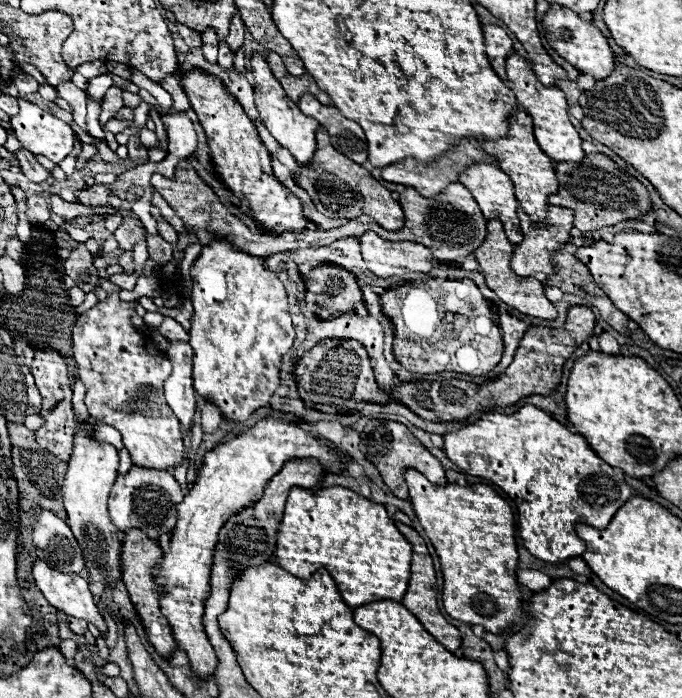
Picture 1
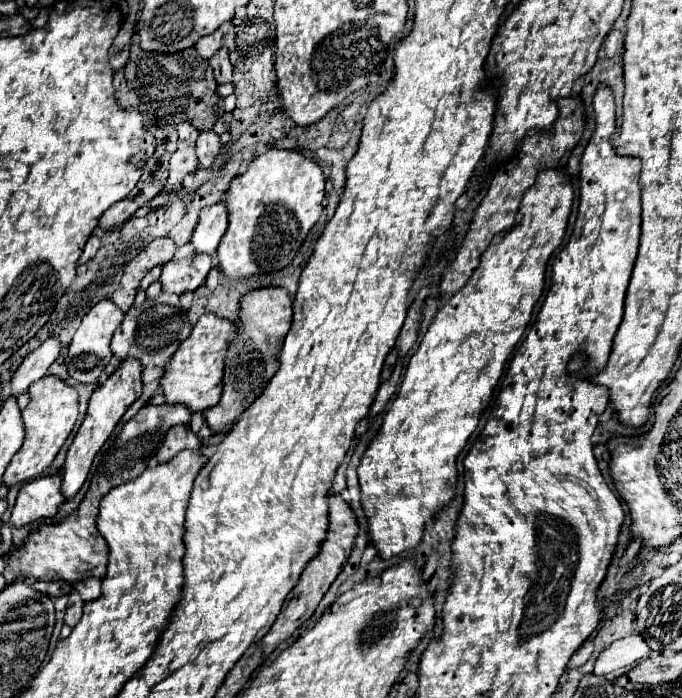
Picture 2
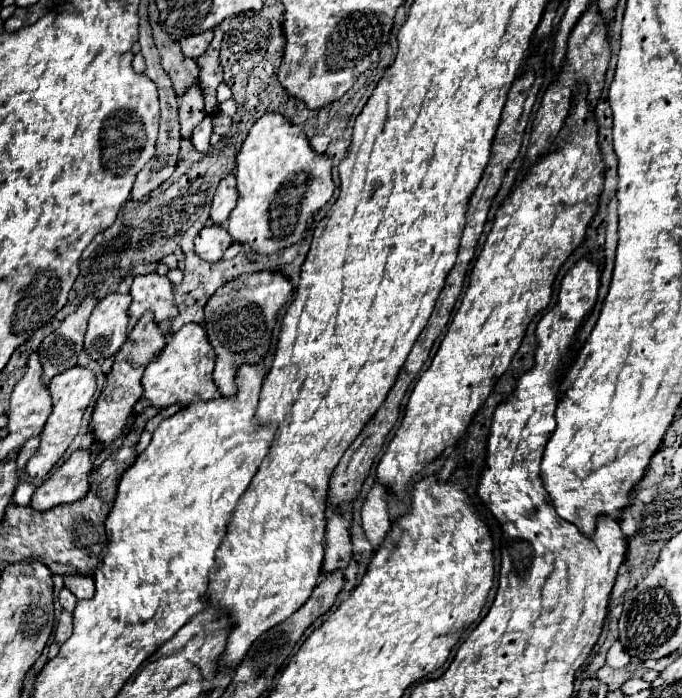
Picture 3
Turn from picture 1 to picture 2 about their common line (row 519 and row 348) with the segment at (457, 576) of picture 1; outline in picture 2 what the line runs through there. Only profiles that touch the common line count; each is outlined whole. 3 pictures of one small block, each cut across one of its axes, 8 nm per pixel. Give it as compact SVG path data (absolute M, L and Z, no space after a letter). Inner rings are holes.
M544 170L538 174L538 182L524 194L520 202L518 214L522 216L518 218L516 226L492 238L466 286L436 312L420 348L410 358L400 392L390 410L384 414L382 426L370 440L358 466L362 508L366 512L371 543L382 560L416 548L424 536L426 522L432 520L454 498L458 478L456 456L462 452L470 434L474 432L480 412L488 406L494 386L502 376L504 364L522 338L534 304L542 296L546 264L564 238L572 200L574 192L568 184L568 176L562 170Z

